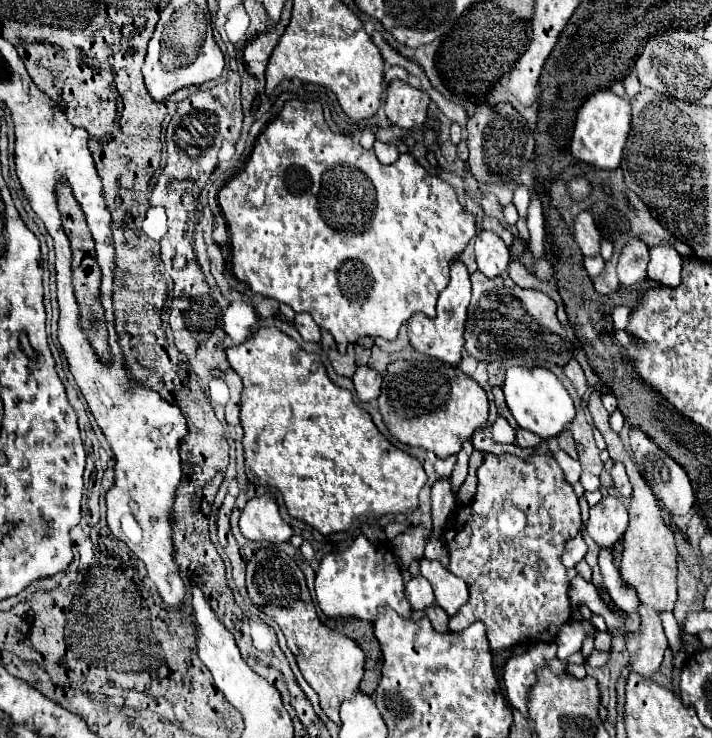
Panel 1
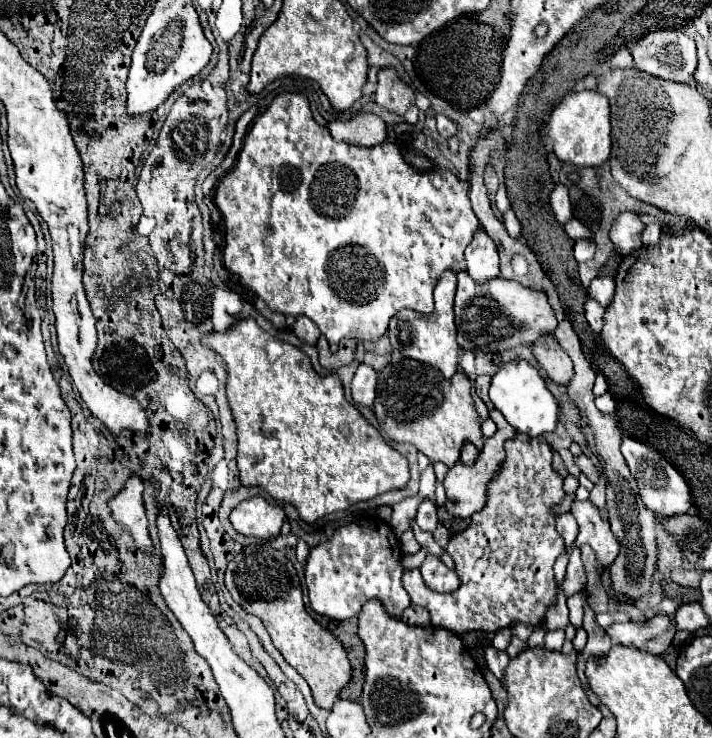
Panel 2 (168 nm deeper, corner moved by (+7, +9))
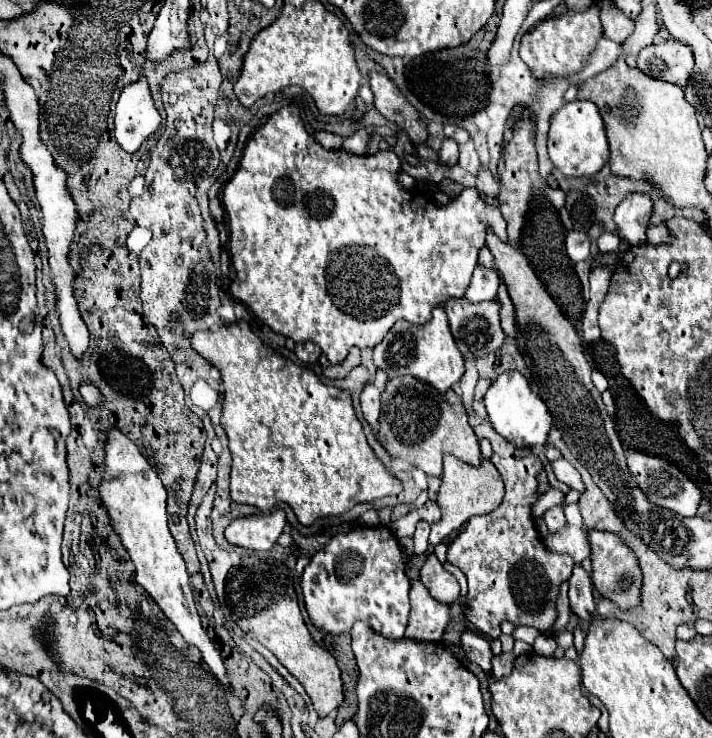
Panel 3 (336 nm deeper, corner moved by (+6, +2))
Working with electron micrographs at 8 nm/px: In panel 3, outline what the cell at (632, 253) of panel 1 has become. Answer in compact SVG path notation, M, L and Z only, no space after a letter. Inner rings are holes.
M646 192L628 194L616 208L614 220L618 224L618 236L632 246L646 242L646 230L652 216L652 198Z

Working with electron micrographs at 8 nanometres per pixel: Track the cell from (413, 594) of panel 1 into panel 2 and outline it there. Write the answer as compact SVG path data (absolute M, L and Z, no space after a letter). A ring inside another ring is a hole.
M517 431L513 439L505 441L505 455L507 455L507 457L505 457L505 461L499 465L495 477L487 483L487 503L485 503L485 507L483 507L481 511L473 513L471 523L469 523L469 527L467 527L465 531L461 531L461 533L457 533L457 535L453 535L453 537L449 539L447 553L455 559L455 569L457 569L457 575L459 575L459 579L461 579L461 587L459 587L457 591L453 591L453 593L441 595L441 593L431 591L431 589L425 585L425 581L423 581L419 569L412 569L403 573L403 587L407 589L411 603L425 607L425 609L431 613L431 623L433 623L435 627L443 627L443 629L455 631L455 633L459 633L459 635L461 635L461 633L467 633L467 631L495 633L495 631L499 631L499 629L511 627L511 623L527 623L527 625L539 627L539 625L543 623L543 619L545 619L547 609L549 609L549 607L555 603L555 599L557 599L557 581L555 581L555 575L553 575L553 563L555 563L555 559L565 551L565 545L563 545L563 541L561 541L561 535L559 535L557 529L555 529L555 513L553 513L551 509L553 509L559 501L563 501L565 495L567 495L565 489L563 489L563 477L553 469L553 463L551 463L553 451L551 451L551 447L547 445L547 441L545 441L543 437L529 437L527 433Z

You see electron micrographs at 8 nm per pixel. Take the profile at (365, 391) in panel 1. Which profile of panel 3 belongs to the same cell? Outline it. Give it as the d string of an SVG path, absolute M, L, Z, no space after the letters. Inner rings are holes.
M366 384L362 390L362 414L364 420L372 426L372 432L376 434L380 424L378 424L378 416L380 416L380 390L374 384Z

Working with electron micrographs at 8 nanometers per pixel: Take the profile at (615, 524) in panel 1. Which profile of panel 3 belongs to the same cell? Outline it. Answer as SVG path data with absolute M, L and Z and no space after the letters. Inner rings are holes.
M588 532L588 542L592 548L592 582L602 598L612 600L620 610L632 610L640 604L642 570L638 566L636 554L624 544L624 540L614 532Z

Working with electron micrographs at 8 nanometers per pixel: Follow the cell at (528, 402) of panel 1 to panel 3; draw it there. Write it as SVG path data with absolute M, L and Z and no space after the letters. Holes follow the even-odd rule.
M504 372L500 374L492 386L488 388L484 396L484 406L488 412L488 422L492 428L510 440L518 448L532 448L532 446L544 446L546 436L552 428L552 414L548 412L548 406L544 400L530 390L528 380L520 372Z

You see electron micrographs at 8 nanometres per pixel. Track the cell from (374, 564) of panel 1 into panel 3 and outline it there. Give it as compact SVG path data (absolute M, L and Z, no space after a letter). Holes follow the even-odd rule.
M360 528L338 534L330 544L310 558L302 574L302 594L310 622L326 634L348 632L354 622L368 622L374 632L400 640L410 614L410 580L406 576L406 558L396 536L384 528Z

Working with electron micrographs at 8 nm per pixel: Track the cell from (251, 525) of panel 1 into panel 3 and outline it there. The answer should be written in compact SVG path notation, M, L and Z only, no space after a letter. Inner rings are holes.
M278 508L270 514L232 520L224 534L226 534L226 540L234 546L266 552L276 544L284 526L286 526L286 514L284 510Z

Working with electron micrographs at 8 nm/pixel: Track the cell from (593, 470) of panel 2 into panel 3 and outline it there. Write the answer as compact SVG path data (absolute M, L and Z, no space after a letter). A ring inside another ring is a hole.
M564 458L554 460L552 462L552 470L554 470L554 474L556 474L556 478L560 482L568 484L572 490L582 492L582 478L580 478L580 474L576 472L576 468L568 460L564 460Z

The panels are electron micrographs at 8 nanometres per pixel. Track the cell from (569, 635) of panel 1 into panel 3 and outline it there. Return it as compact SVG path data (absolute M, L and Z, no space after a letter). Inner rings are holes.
M540 634L540 636L536 638L536 642L532 644L532 648L534 648L534 652L540 654L540 656L552 656L554 650L556 650L556 642L554 642L552 636Z

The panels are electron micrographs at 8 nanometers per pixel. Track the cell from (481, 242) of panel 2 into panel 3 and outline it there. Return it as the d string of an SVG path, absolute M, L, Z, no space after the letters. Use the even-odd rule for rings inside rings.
M476 266L464 298L470 300L472 304L478 304L484 300L496 300L496 290L498 290L498 274L492 268Z

